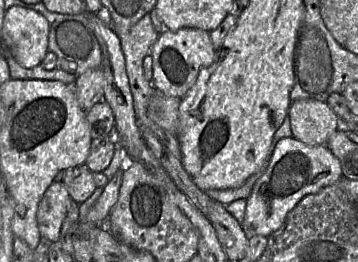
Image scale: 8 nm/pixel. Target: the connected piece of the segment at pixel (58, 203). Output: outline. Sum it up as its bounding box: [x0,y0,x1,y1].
[37,181,72,243]

